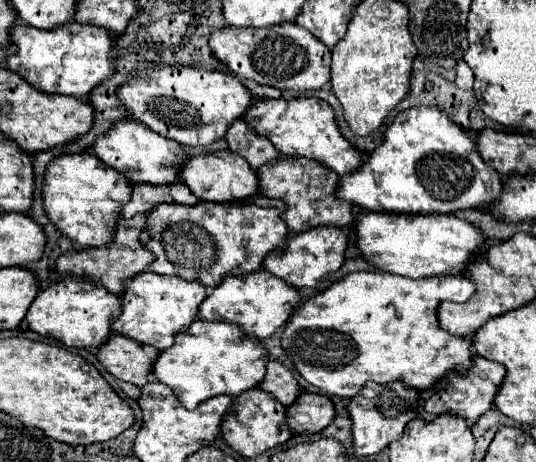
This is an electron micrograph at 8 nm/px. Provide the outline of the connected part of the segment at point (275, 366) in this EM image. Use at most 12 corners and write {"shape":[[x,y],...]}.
{"shape":[[268,363],[260,389],[284,407],[302,393],[290,369]]}

